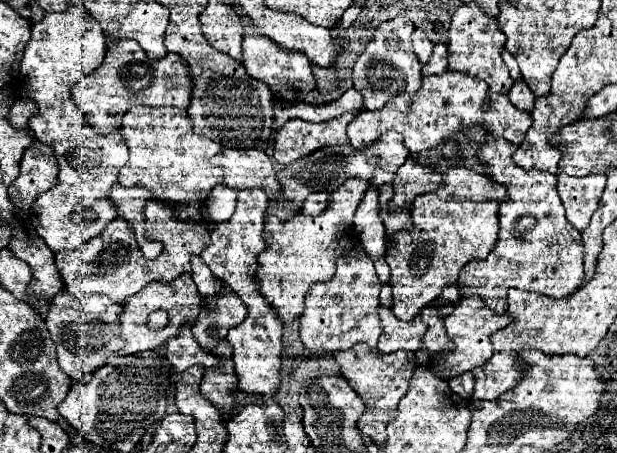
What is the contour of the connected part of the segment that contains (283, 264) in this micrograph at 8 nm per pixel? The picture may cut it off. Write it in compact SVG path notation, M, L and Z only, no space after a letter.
M349 179L339 185L337 191L333 191L329 207L323 215L312 217L300 213L287 222L279 222L277 217L269 217L264 222L265 251L257 257L255 281L259 293L265 295L267 303L275 309L283 325L291 325L303 315L303 301L313 283L333 277L335 261L343 253L353 233L353 215L367 189L369 181Z

